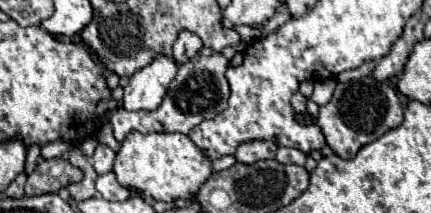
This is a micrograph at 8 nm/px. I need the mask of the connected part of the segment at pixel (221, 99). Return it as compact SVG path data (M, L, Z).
M203 46L187 64L179 66L177 76L173 78L169 90L167 90L167 94L157 110L153 110L153 112L127 112L123 106L119 106L111 112L109 122L113 128L115 140L123 142L131 130L139 130L143 134L153 134L153 132L189 134L189 130L199 126L203 120L215 118L229 104L231 90L229 90L229 82L225 78L229 64L231 62L221 52L215 52L213 48Z

